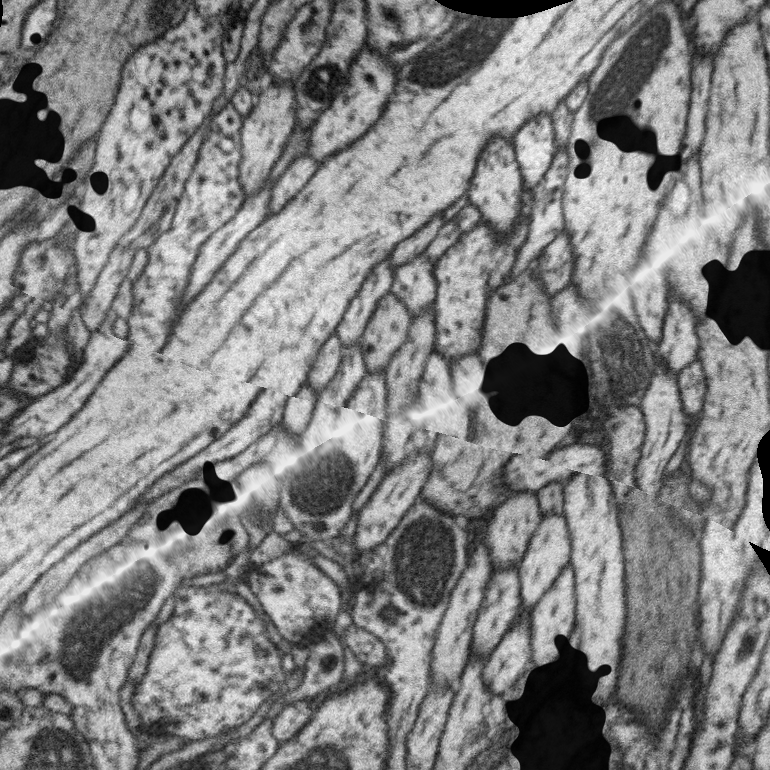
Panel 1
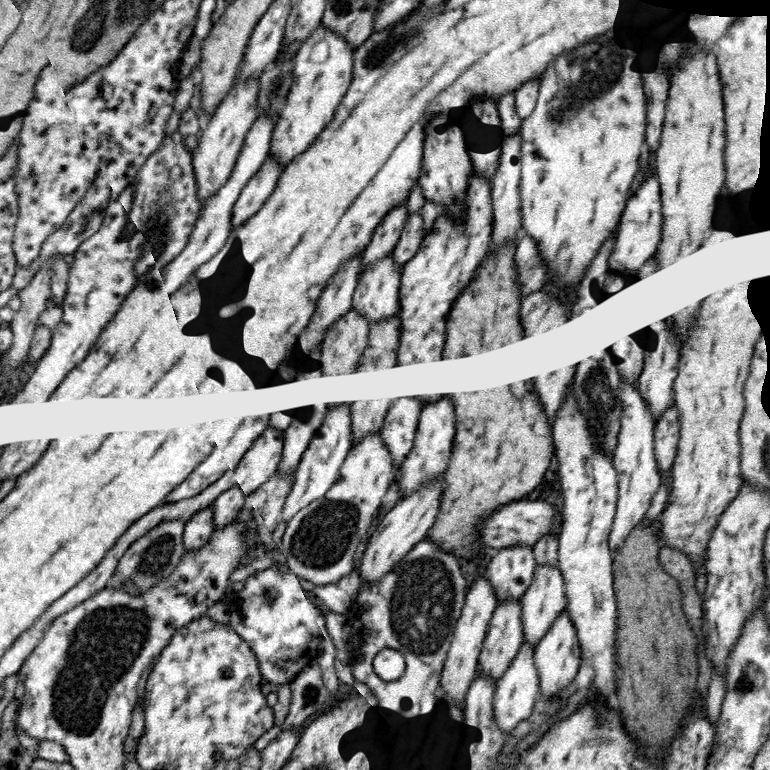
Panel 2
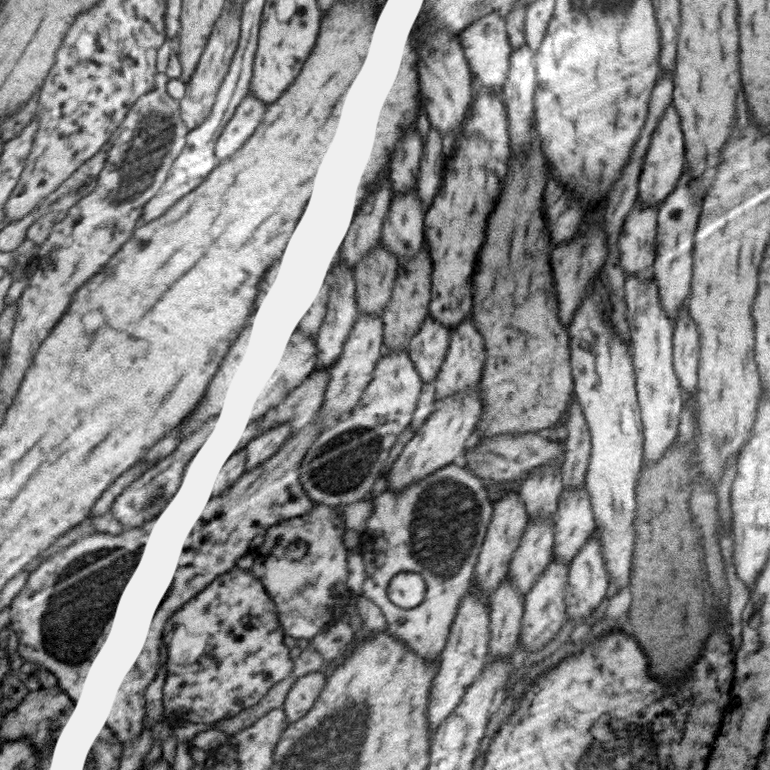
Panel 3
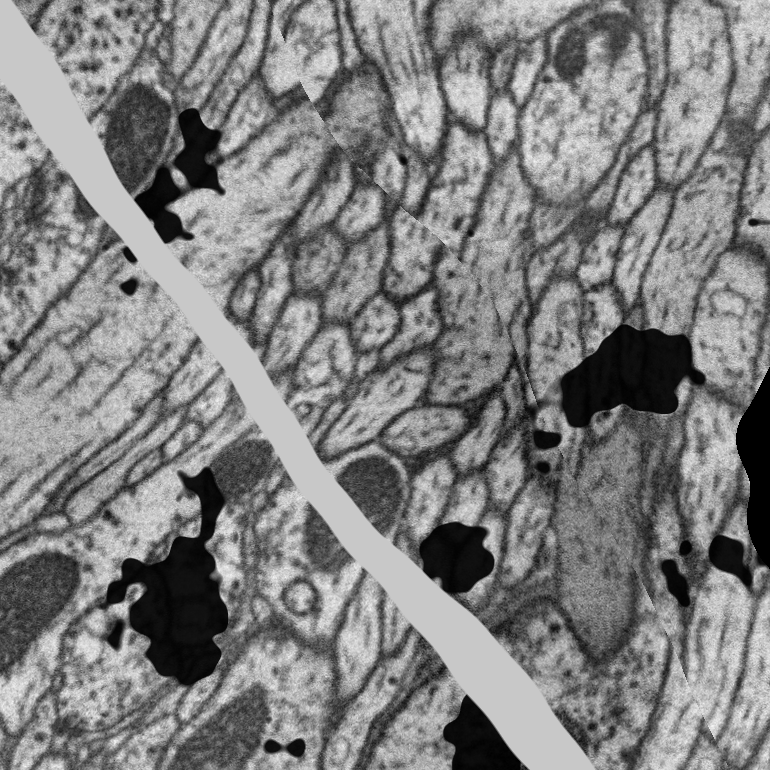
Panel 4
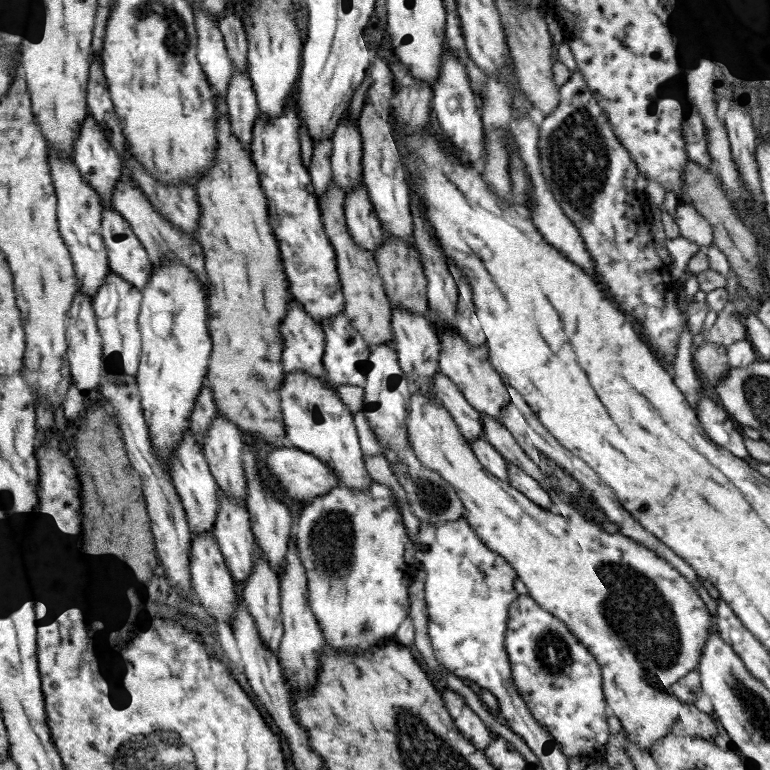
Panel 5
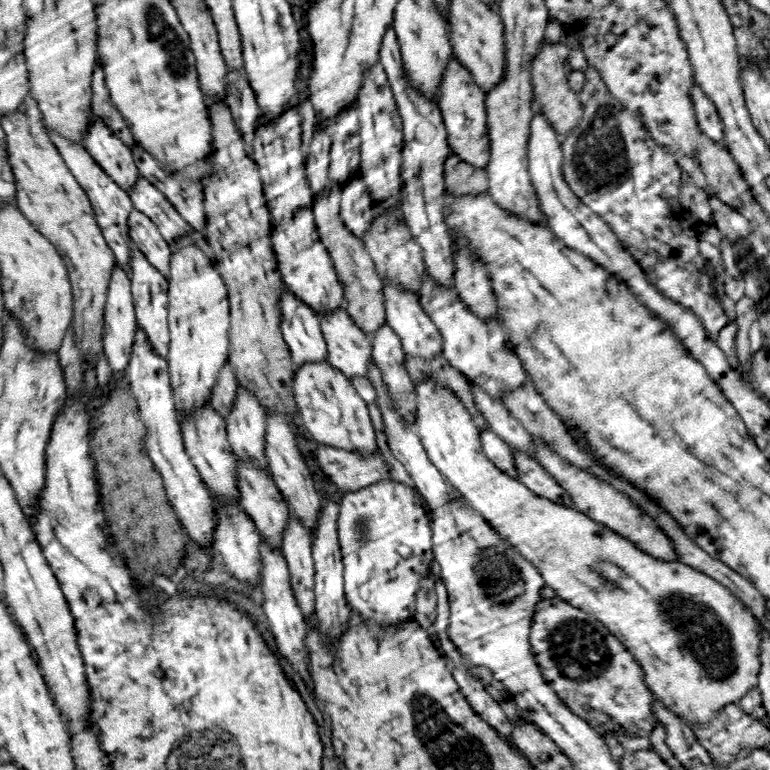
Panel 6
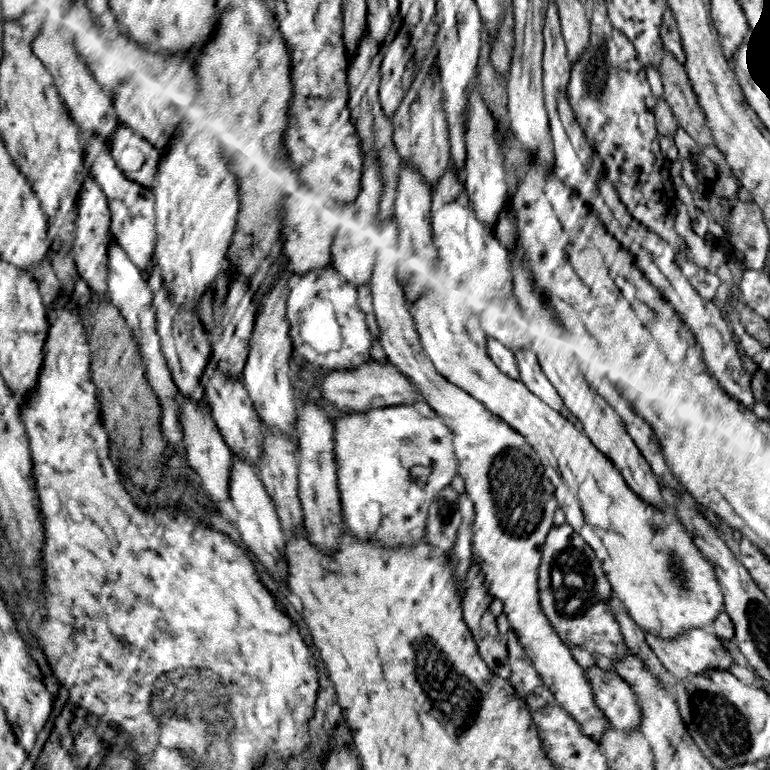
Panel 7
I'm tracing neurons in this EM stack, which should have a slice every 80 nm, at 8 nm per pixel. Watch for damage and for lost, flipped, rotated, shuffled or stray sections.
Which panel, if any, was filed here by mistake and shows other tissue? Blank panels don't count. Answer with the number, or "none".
none

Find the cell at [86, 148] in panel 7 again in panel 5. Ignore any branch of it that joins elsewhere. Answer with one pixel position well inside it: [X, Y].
[118, 307]

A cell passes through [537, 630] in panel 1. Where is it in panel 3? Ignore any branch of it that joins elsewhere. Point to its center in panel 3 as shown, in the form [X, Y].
[586, 584]

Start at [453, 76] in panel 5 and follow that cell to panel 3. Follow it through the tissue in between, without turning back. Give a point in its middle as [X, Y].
[240, 128]

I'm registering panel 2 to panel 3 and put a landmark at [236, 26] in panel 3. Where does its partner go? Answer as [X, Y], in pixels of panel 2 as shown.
[263, 69]

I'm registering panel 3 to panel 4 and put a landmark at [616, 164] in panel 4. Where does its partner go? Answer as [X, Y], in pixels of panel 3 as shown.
[643, 116]

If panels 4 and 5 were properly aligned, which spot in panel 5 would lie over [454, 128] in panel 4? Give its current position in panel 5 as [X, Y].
[285, 132]

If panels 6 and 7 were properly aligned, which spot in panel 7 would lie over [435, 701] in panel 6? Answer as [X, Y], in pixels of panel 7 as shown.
[437, 643]

